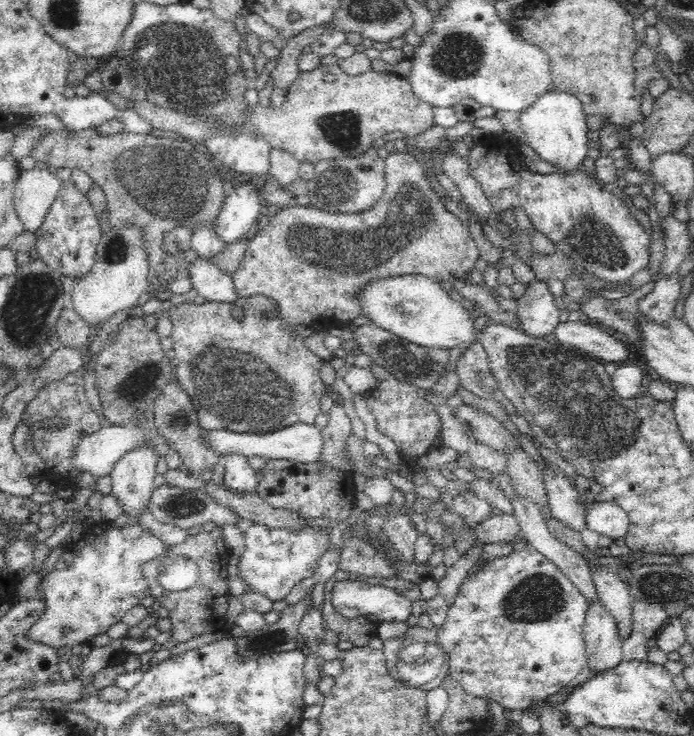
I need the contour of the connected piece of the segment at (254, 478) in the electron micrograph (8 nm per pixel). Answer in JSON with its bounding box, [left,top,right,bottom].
[223,453,260,493]

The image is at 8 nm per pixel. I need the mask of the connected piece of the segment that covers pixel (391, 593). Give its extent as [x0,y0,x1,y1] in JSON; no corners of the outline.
[331,581,412,622]

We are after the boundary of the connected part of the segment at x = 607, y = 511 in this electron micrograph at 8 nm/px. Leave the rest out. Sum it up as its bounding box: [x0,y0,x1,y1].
[586,502,628,540]

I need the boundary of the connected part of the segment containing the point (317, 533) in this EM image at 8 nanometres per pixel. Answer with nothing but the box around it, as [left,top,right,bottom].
[238,523,330,600]

